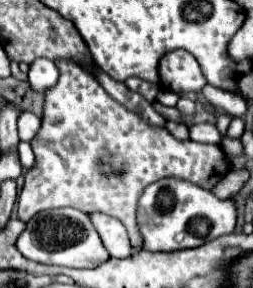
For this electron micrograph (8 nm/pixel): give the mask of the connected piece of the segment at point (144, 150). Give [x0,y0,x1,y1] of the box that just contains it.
[17,59,229,251]

